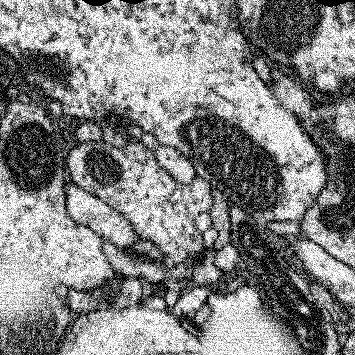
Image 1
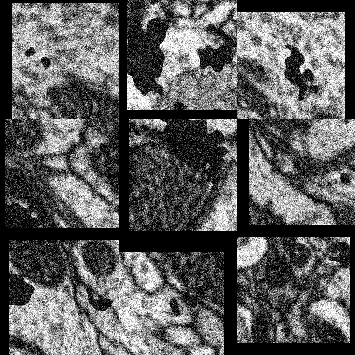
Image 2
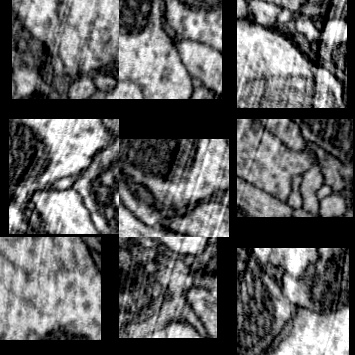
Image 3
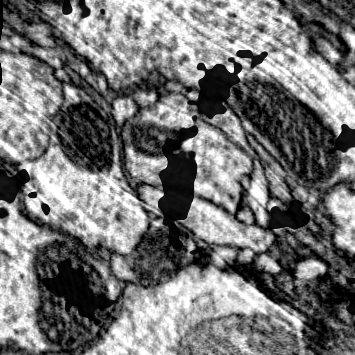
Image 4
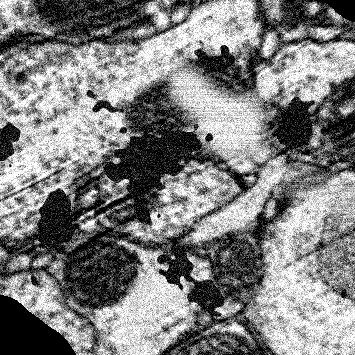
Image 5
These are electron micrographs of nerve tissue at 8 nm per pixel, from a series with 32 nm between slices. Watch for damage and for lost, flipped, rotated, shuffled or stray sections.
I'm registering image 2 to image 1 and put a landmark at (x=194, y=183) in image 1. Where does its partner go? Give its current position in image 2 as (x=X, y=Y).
(x=161, y=292)

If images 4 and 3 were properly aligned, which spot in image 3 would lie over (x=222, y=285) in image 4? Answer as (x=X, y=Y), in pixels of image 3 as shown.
(x=270, y=42)

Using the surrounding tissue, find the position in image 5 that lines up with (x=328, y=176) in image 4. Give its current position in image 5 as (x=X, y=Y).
(x=244, y=82)

